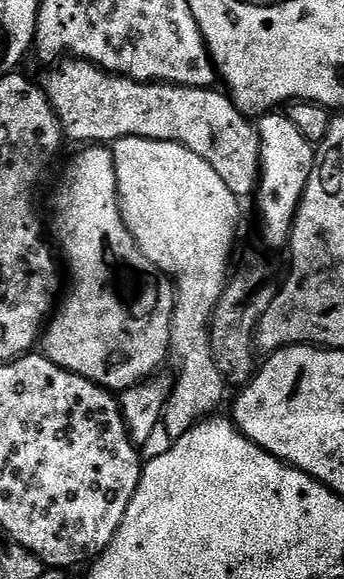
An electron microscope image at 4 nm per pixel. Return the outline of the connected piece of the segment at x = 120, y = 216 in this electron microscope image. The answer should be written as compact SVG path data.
M88 144L81 150L84 151L69 164L68 171L64 174L64 183L61 184L60 191L56 194L56 234L60 237L60 246L64 249L65 256L68 257L69 268L72 269L72 295L65 300L64 307L62 307L62 302L59 309L51 315L50 321L42 334L42 353L45 358L49 358L51 362L58 364L58 368L66 368L70 372L90 380L95 386L104 386L107 390L113 392L123 392L130 389L131 386L141 385L145 380L153 377L159 371L156 369L163 364L164 357L169 357L172 345L172 314L176 311L176 296L173 287L163 277L155 276L156 278L151 278L150 275L143 274L140 271L142 255L140 249L136 247L134 236L129 232L128 226L124 222L124 214L120 210L116 165L112 159L111 149L104 144Z

